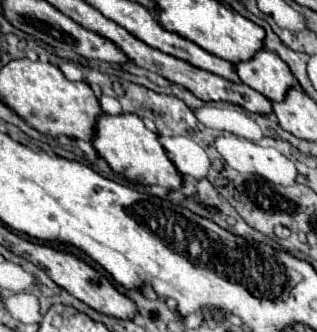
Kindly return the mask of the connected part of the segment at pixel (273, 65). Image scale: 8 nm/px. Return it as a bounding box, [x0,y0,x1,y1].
[233,49,301,101]

